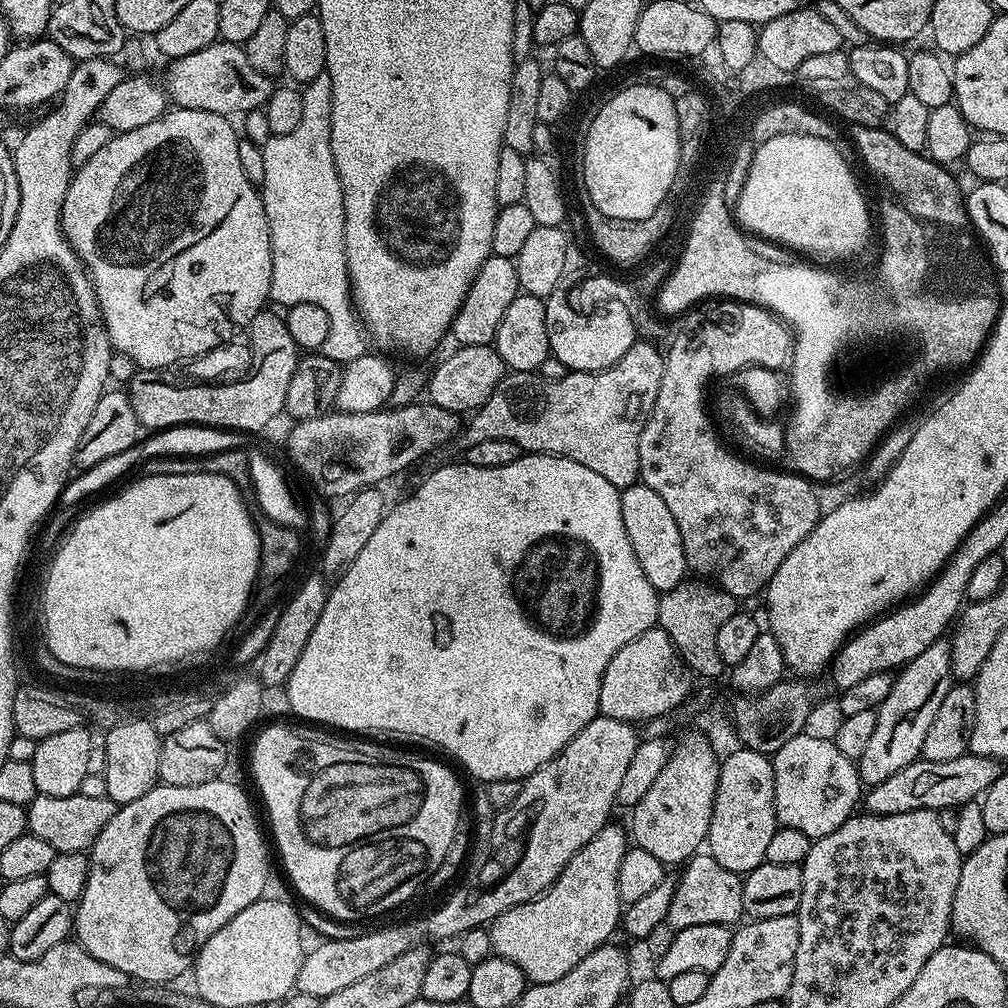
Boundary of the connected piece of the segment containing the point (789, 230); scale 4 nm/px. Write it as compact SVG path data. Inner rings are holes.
M782 134L782 138L770 138L770 142L756 144L752 153L748 173L743 183L739 185L740 197L734 200L734 216L749 233L757 232L768 240L777 240L780 244L789 244L792 248L801 248L804 252L817 252L820 256L852 256L868 240L868 204L852 177L852 168L844 161L842 153L836 149L837 145L831 140L823 140L817 136L803 136L802 134Z

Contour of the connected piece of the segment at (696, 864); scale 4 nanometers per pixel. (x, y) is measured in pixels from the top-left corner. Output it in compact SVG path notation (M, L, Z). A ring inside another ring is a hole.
M707 854L693 856L683 865L682 871L684 873L676 880L674 898L670 898L670 910L666 921L669 926L677 930L686 926L711 924L732 926L745 915L742 902L744 881L741 873L726 870L726 866L718 866L718 862Z

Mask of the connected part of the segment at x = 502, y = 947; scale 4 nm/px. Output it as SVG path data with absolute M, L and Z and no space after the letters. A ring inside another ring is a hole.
M610 822L562 870L558 879L546 889L542 895L530 902L522 902L510 910L503 912L488 928L493 953L506 962L514 962L518 970L522 970L525 981L532 984L553 984L562 978L562 974L570 974L586 954L594 954L603 944L613 939L612 931L618 928L622 920L622 901L618 894L618 866L622 866L622 858L628 853L630 836Z

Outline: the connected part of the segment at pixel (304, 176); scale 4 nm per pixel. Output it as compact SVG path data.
M325 70L302 88L302 118L291 134L271 135L263 144L266 174L262 185L264 209L270 226L272 243L272 285L270 297L290 309L296 304L310 302L326 310L330 318L330 334L322 355L338 362L341 366L369 351L370 337L360 319L356 305L352 302L352 281L348 278L346 262L346 214L342 202L342 186L338 170L334 166L334 150L330 150L330 114L332 113L332 83L330 74Z

